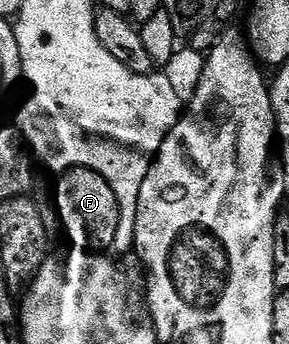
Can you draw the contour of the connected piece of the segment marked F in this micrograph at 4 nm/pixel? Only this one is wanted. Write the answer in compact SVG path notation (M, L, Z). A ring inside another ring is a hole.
M72 166L63 174L66 175L62 179L57 179L54 199L58 205L60 230L66 233L67 240L71 242L69 245L91 252L102 252L113 247L116 228L120 224L120 208L116 192L112 192L108 180L87 166Z

